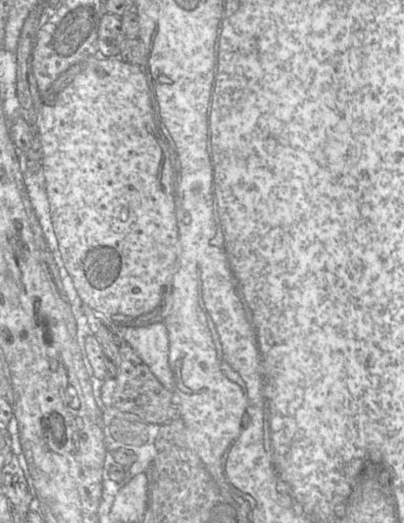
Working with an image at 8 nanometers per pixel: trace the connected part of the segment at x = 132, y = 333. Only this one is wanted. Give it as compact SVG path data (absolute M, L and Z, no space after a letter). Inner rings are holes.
M163 321L144 326L108 323L109 329L126 342L167 389L174 389L169 362L169 335Z

